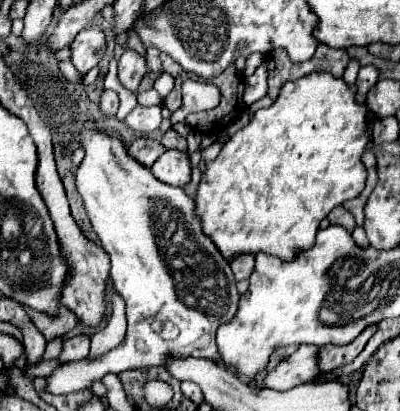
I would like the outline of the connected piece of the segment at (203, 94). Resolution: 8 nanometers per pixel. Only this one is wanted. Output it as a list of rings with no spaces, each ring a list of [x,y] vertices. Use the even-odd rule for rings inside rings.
[[[186,80],[182,84],[182,106],[172,112],[170,122],[178,124],[184,122],[184,118],[192,112],[202,112],[202,110],[212,110],[220,102],[220,90],[212,82],[202,82],[202,80]]]

